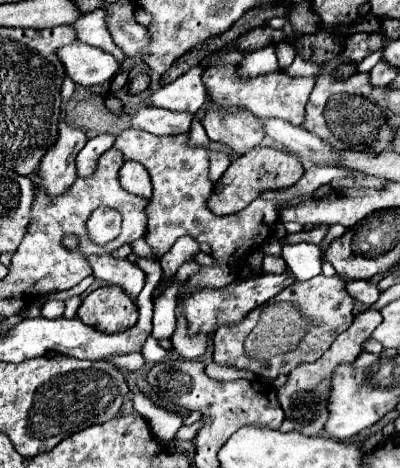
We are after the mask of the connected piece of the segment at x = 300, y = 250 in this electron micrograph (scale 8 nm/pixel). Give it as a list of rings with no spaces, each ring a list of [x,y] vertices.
[[[310,243],[282,244],[282,258],[296,280],[308,280],[320,274],[320,247]]]

